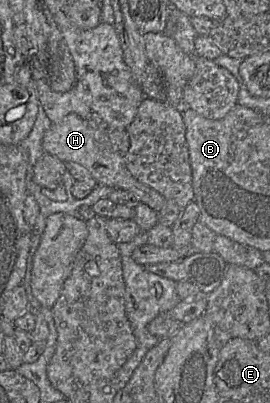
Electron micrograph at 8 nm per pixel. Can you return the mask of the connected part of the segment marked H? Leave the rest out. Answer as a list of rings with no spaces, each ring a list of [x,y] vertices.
[[[76,113],[66,115],[60,122],[52,123],[45,132],[42,144],[44,151],[58,157],[65,163],[75,162],[85,167],[98,185],[105,185],[133,193],[140,203],[149,206],[156,213],[164,205],[164,198],[157,191],[142,184],[127,169],[124,155],[116,150],[104,129],[104,122],[93,116],[91,121],[82,119]]]

